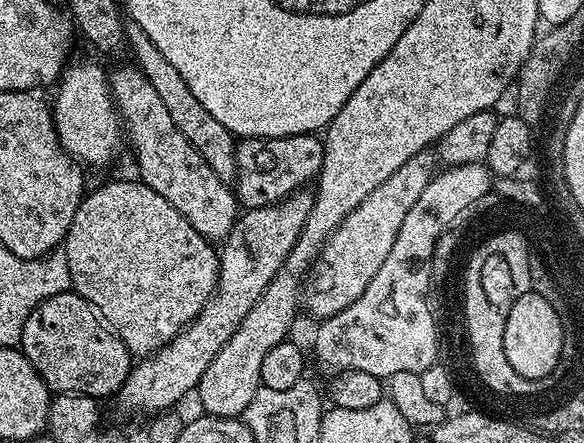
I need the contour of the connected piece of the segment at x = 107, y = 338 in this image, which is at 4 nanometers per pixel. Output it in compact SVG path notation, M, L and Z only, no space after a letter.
M75 291L43 301L26 319L19 348L38 375L56 393L81 393L103 399L119 394L134 358L86 298Z

